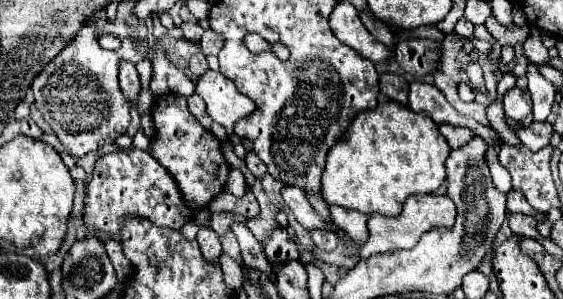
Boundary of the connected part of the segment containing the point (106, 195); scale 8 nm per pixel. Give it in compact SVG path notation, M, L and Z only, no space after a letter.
M134 147L98 159L92 181L88 183L84 221L88 229L118 235L122 213L142 213L142 217L150 217L154 225L170 225L172 229L182 229L186 223L186 205L182 205L182 197L178 197L170 173L166 173L146 151Z

